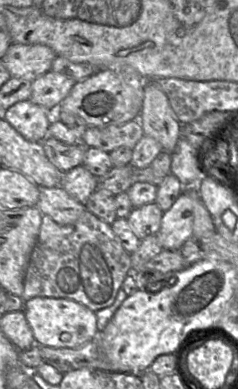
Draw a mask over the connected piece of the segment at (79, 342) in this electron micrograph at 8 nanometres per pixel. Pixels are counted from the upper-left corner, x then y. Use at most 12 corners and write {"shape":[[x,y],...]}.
{"shape":[[33,297],[23,312],[35,344],[79,348],[98,337],[95,312]]}

